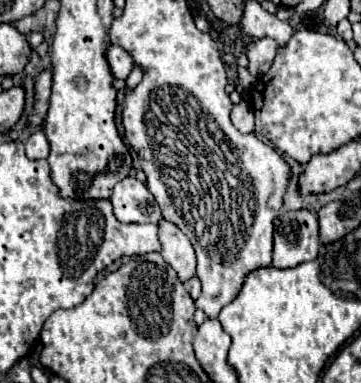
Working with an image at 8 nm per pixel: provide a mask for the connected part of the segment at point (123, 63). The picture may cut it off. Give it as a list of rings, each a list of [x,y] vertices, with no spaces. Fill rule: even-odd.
[[[114,44],[108,48],[106,56],[108,56],[108,62],[110,62],[112,74],[114,74],[116,78],[126,80],[126,76],[128,76],[128,74],[132,72],[132,68],[134,68],[132,56],[128,56],[128,52],[124,52],[124,48],[114,46]]]

